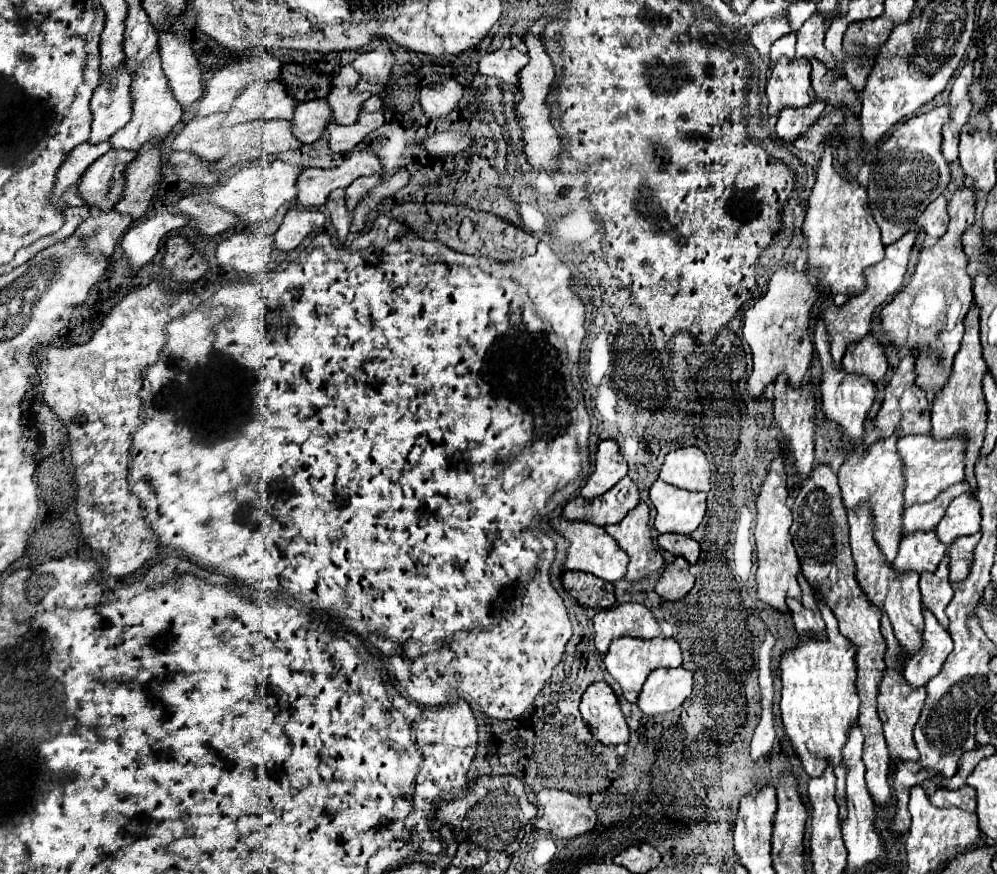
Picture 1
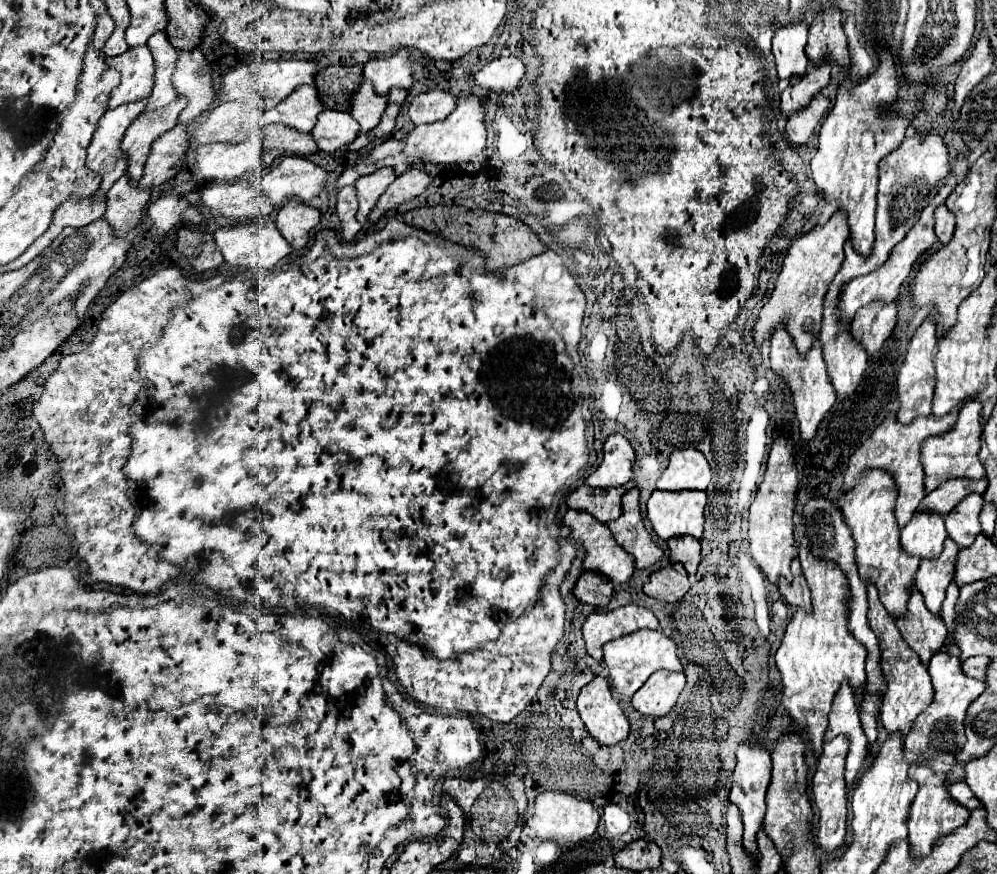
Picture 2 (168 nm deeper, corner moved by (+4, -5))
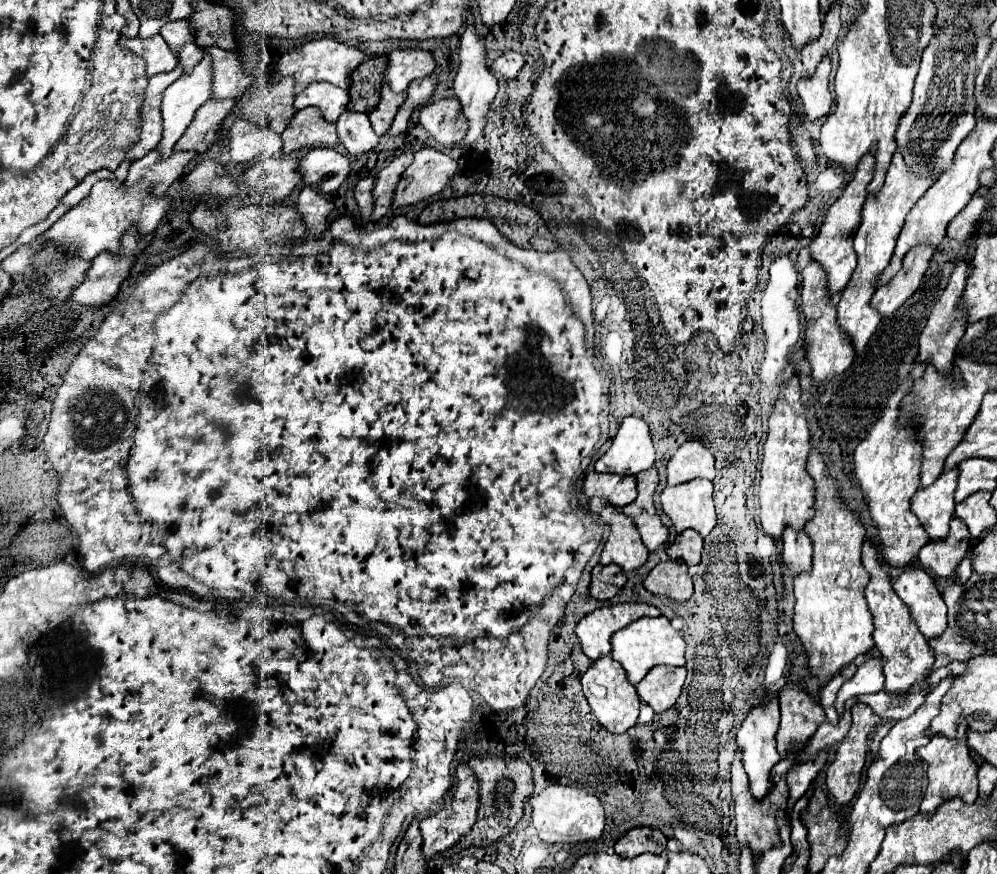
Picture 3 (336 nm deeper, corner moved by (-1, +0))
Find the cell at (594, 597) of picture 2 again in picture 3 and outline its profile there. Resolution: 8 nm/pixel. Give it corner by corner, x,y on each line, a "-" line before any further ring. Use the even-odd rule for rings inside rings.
597,564
591,572
589,592
597,600
611,600
627,582
627,576
615,564

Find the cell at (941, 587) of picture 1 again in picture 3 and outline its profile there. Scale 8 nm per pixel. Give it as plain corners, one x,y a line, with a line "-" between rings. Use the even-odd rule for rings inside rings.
953,518
951,530
945,536
945,540
935,540
921,548
919,552
921,568
939,578
951,578
955,568
969,552
969,540
971,536
967,526
961,520

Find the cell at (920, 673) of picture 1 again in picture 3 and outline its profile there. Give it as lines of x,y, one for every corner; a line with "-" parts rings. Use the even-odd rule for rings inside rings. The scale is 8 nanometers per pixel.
907,568
893,580
897,596
909,606
911,618
925,636
933,640
947,628
947,608
935,586
933,576
921,568

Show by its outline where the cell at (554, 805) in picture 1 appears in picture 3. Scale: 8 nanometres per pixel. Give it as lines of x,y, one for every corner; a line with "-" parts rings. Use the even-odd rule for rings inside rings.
547,786
543,792
533,796
529,800
533,812
531,812
531,822
537,828
537,834
543,842
555,844
555,842
565,842
565,844
577,844
577,842
589,842
589,840
599,840
603,834
605,826
605,816
603,816
603,806
597,796
587,794
585,790
573,788
573,786

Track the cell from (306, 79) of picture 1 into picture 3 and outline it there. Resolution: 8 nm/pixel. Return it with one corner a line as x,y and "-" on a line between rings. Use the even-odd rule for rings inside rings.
373,56
351,72
349,110
371,112
377,106
385,66
387,66
387,56

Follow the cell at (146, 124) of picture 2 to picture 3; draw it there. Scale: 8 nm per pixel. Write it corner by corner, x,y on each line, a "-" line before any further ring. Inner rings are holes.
205,54
203,60
197,64
197,68
193,68
191,74
187,76
181,76
177,82
173,82
165,92
163,92
163,98
161,98
161,118
163,118
163,138
161,142
157,144
157,150
161,154
161,160
169,158
171,152
173,152
173,144
179,140
179,136
187,130
187,126
191,124
193,120
193,114
197,112
197,108
201,104
205,104
211,96
211,58

